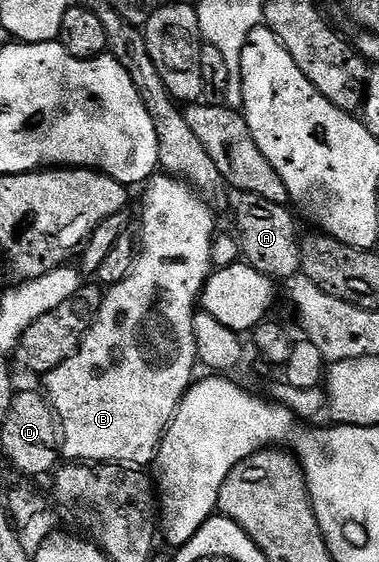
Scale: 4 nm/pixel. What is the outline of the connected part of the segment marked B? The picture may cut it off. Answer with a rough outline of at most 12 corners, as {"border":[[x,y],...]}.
{"border":[[157,173],[139,254],[43,391],[69,461],[156,460],[199,367],[212,206]]}

